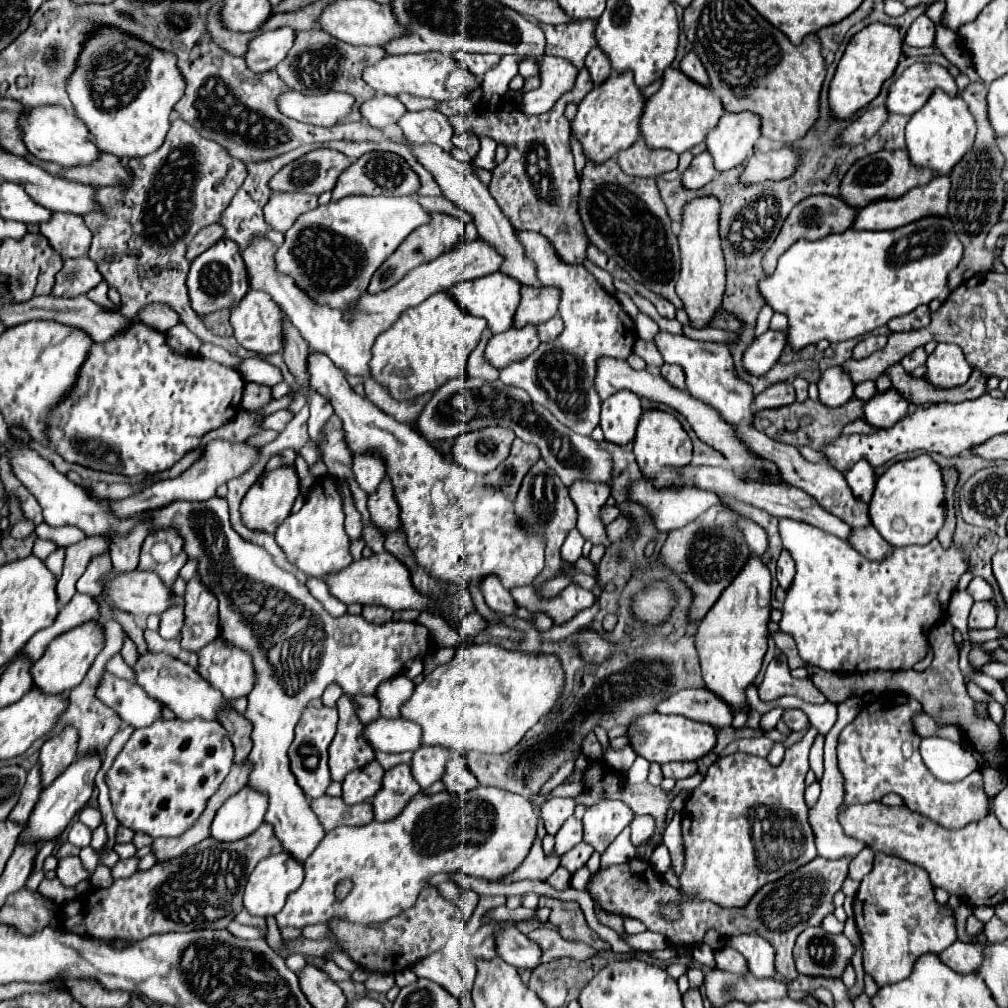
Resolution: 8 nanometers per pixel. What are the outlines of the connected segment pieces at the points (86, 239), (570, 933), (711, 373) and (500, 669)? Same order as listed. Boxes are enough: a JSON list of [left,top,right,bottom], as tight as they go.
[[39,212,93,260],[539,896,601,950],[655,332,755,426],[401,644,565,754]]

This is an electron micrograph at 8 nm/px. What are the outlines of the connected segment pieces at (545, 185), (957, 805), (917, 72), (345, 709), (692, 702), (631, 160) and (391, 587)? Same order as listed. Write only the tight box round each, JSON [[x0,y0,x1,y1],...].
[[449,66,593,264],[837,694,987,828],[887,62,957,116],[329,694,375,780],[657,688,733,728],[617,138,679,178],[323,552,437,610]]

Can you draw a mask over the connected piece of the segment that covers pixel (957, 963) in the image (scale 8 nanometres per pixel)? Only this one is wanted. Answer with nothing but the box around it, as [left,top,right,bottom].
[939,934,987,974]

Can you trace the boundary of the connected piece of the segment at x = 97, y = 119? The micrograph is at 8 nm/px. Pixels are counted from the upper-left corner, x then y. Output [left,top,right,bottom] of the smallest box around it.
[65,28,185,158]

